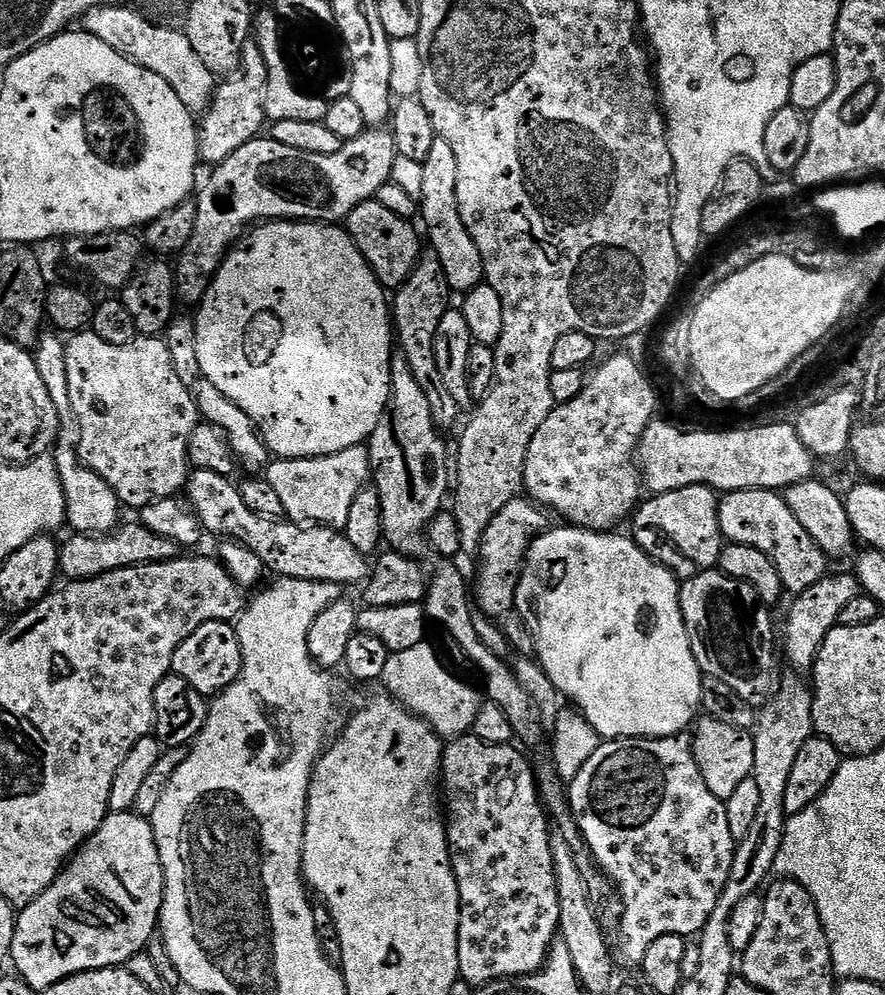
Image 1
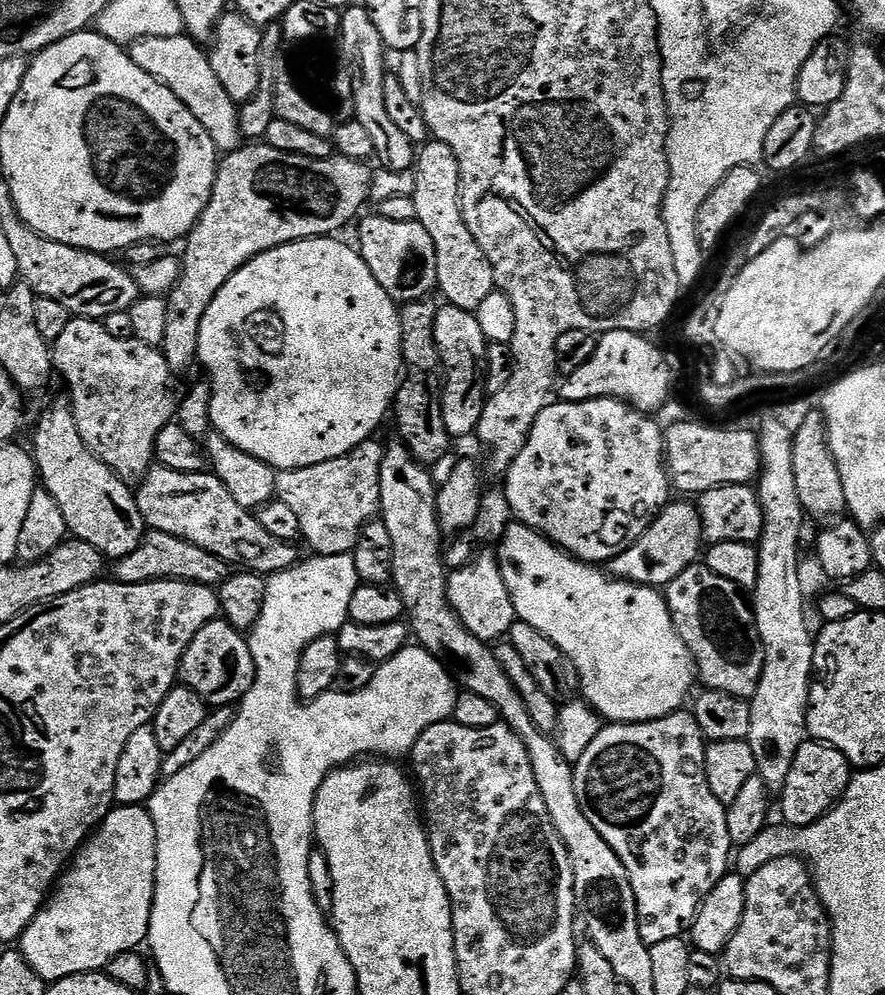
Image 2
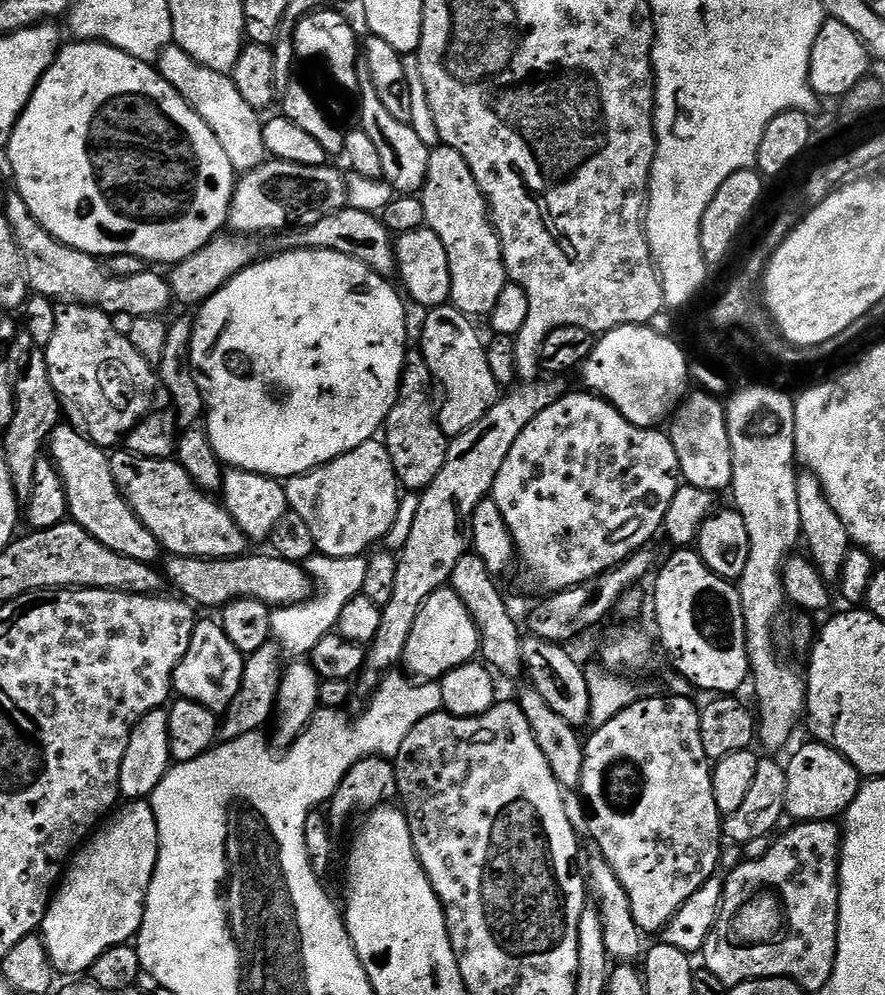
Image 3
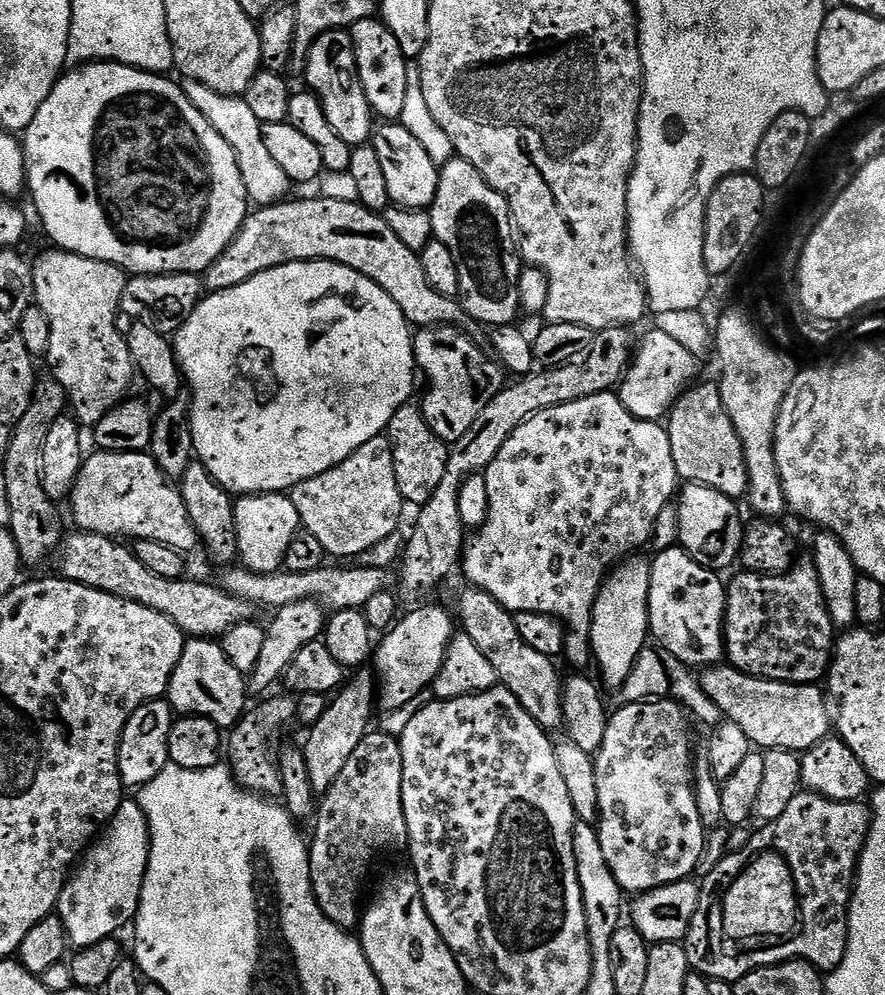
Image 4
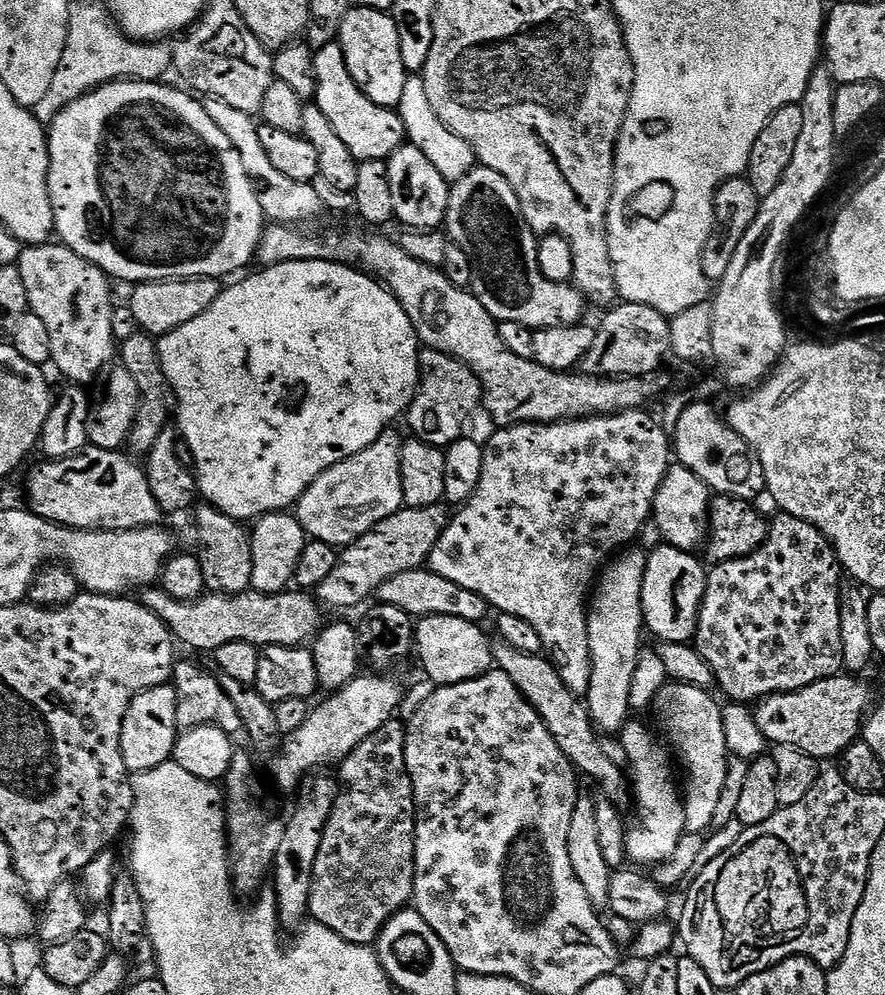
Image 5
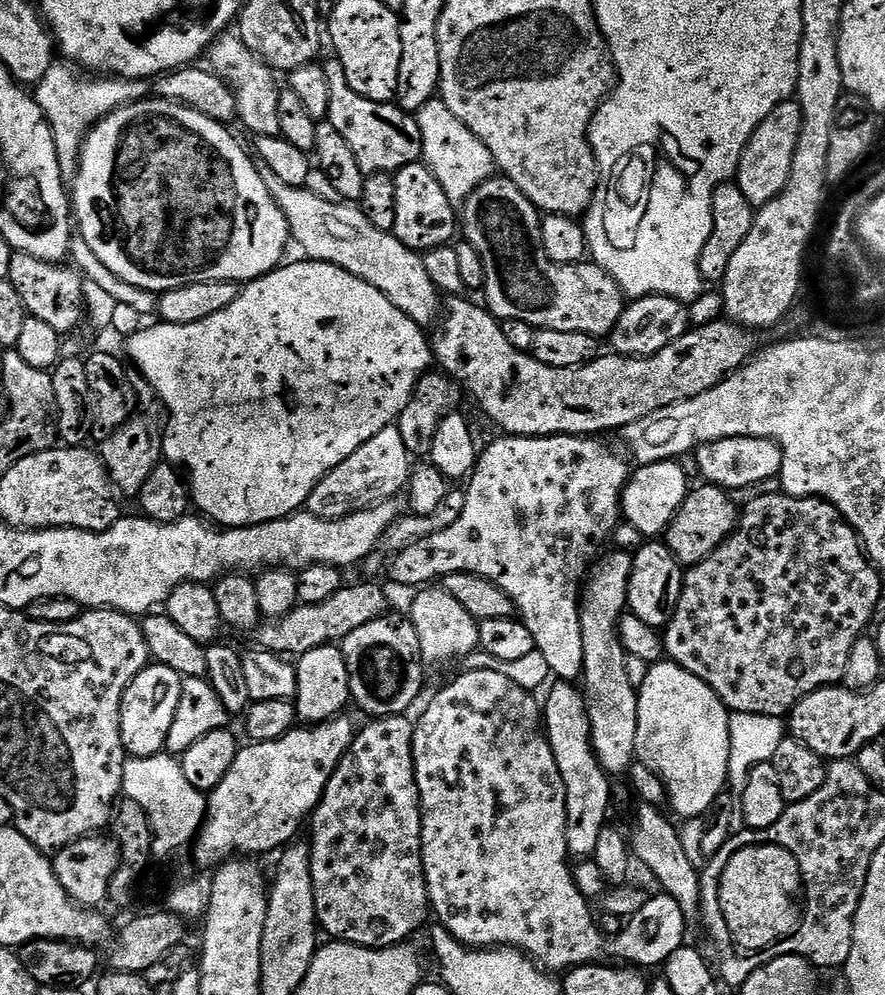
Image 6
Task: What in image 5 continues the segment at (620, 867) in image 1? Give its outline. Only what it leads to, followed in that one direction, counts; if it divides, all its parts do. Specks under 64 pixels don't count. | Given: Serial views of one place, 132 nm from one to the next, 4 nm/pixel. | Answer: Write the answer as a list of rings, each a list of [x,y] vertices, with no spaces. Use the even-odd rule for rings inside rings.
[[[635,718],[629,719],[618,732],[619,742],[626,750],[628,759],[626,776],[630,781],[630,796],[636,799],[636,825],[627,829],[624,850],[627,859],[636,866],[664,864],[666,858],[674,854],[674,849],[686,831],[684,801],[678,791],[677,781],[676,784],[672,781],[674,760],[669,749],[656,741],[657,733],[653,732]]]

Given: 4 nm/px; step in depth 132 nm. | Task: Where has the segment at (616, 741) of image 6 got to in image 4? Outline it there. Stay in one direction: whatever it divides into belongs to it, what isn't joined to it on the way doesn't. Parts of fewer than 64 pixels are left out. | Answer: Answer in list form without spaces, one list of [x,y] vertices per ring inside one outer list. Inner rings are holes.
[[[633,554],[609,571],[601,583],[592,612],[590,632],[591,655],[598,664],[601,683],[618,690],[631,674],[637,656],[646,647],[650,629],[649,590],[651,559],[644,554]]]

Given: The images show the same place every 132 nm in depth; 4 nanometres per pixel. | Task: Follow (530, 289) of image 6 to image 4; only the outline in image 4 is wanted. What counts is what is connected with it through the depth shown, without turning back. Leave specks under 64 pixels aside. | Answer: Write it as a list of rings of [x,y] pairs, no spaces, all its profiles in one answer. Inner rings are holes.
[[[454,158],[440,168],[438,194],[434,194],[430,211],[435,239],[450,246],[450,254],[458,262],[459,299],[465,313],[480,324],[512,324],[516,312],[521,311],[522,261],[506,198],[491,188],[470,162]]]

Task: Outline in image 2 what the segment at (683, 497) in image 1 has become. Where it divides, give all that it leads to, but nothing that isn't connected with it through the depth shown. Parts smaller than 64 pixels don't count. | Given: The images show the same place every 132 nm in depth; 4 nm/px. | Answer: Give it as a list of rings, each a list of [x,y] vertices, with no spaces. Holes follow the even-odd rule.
[[[669,502],[660,509],[654,522],[646,526],[642,538],[638,538],[638,542],[631,544],[625,552],[618,554],[613,560],[607,561],[606,568],[614,580],[646,584],[660,590],[670,582],[674,582],[674,578],[678,578],[682,570],[686,570],[701,559],[700,544],[704,543],[702,522],[696,504]]]

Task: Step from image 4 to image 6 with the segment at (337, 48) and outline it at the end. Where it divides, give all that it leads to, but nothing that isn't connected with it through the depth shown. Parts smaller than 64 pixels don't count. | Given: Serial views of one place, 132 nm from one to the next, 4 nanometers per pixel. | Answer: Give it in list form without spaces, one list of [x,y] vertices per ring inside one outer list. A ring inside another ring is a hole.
[[[332,58],[324,64],[326,70],[326,82],[330,82],[330,110],[328,111],[327,123],[334,126],[334,130],[338,130],[338,134],[342,134],[342,138],[346,138],[350,150],[354,150],[354,158],[358,158],[358,166],[366,174],[373,172],[387,172],[395,174],[401,168],[417,163],[424,155],[424,147],[422,146],[422,130],[418,126],[415,115],[409,114],[403,108],[395,103],[383,104],[382,102],[374,102],[370,98],[362,98],[362,94],[355,92],[350,86],[350,82],[346,82],[346,74],[342,70],[340,61]]]

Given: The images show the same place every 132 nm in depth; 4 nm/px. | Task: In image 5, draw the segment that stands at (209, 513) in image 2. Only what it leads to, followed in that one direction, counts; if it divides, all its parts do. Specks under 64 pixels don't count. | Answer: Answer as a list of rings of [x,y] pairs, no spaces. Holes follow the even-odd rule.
[[[91,446],[76,456],[67,456],[61,460],[45,459],[28,476],[27,507],[35,516],[49,520],[52,524],[61,524],[63,528],[87,528],[93,532],[118,532],[155,528],[161,523],[162,513],[154,494],[150,494],[148,473],[131,460],[131,455],[123,456],[123,451],[102,450]]]

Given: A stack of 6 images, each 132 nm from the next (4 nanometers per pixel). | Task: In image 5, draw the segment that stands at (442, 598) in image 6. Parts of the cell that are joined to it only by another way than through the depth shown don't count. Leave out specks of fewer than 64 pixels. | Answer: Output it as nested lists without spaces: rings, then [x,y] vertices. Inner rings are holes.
[[[421,616],[414,624],[414,652],[420,655],[420,664],[424,672],[433,680],[433,685],[443,686],[457,684],[458,682],[470,682],[482,674],[493,671],[492,659],[493,645],[488,644],[488,636],[485,629],[474,622],[466,622],[466,618],[450,618],[449,616]]]

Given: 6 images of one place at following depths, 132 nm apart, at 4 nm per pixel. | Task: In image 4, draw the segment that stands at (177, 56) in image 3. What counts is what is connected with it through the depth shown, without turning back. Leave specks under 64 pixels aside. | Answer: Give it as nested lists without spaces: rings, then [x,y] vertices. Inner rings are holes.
[[[184,80],[182,87],[186,98],[190,98],[190,102],[204,115],[206,122],[210,122],[210,126],[214,126],[214,130],[218,130],[218,134],[222,134],[226,142],[230,142],[249,201],[256,206],[281,203],[289,195],[290,182],[286,173],[274,163],[274,158],[270,158],[266,145],[262,142],[261,124],[258,118],[254,118],[250,106],[246,106],[241,97],[218,94],[202,82]]]

